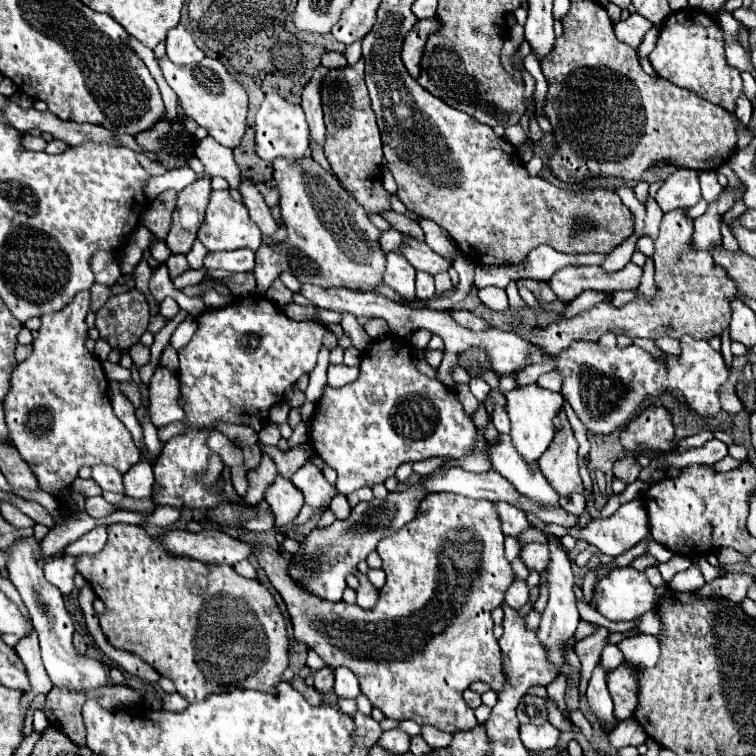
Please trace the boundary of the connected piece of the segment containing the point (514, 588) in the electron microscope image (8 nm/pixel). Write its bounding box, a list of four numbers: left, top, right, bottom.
[504,582,528,610]

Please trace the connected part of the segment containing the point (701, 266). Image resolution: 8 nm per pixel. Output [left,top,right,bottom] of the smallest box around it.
[516,208,736,354]

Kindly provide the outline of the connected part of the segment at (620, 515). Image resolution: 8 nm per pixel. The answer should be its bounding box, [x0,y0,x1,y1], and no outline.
[570,500,648,556]

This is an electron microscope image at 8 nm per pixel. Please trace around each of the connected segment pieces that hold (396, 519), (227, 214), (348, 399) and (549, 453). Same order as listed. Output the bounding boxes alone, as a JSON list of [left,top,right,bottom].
[[290,478,426,602],[198,190,260,252],[310,338,476,496],[540,410,586,496]]

